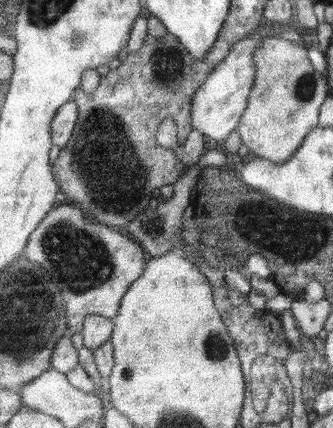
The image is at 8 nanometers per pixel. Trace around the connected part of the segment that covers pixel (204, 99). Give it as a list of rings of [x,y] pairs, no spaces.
[[[277,25],[258,26],[259,33],[255,34],[256,38],[244,38],[234,43],[225,59],[211,70],[205,81],[201,82],[197,92],[191,96],[190,125],[192,130],[219,144],[223,144],[227,136],[236,130],[241,114],[247,106],[247,98],[253,88],[253,80],[255,80],[255,70],[257,69],[255,69],[255,61],[253,61],[253,52],[261,44],[261,40],[265,40],[269,36],[277,37],[276,27]]]

